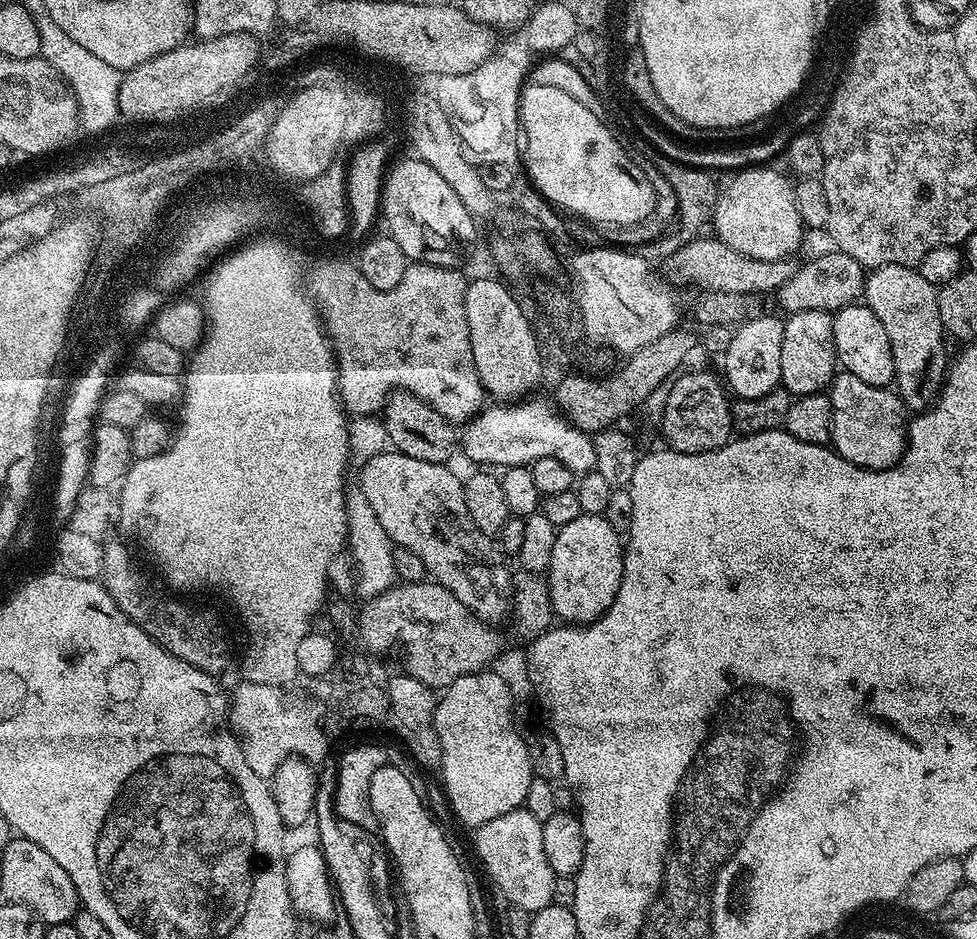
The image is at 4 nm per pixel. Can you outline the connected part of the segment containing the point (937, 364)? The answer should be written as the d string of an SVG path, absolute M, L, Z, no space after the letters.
M897 264L871 269L864 282L863 303L867 304L870 310L874 310L874 314L878 314L878 322L886 326L886 334L890 338L890 350L894 354L896 371L895 391L903 400L905 409L916 414L932 407L940 389L944 387L944 377L950 367L950 357L943 348L946 333L942 326L942 318L938 314L937 291L937 285L926 282L919 270Z

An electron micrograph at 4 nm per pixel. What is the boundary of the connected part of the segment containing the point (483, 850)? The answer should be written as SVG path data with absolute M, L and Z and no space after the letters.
M517 810L480 825L474 832L476 836L474 852L480 855L480 860L484 863L489 878L496 883L497 890L509 900L508 904L511 907L520 908L529 914L540 912L553 903L555 896L552 895L555 894L556 884L558 884L558 877L552 873L550 864L546 862L546 850L542 846L543 829L543 823L538 818L534 818L534 814L530 814L527 810Z

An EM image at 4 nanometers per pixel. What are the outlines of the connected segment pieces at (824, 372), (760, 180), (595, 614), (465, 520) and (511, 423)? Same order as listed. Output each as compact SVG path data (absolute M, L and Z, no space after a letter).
M822 310L793 312L784 320L782 334L782 370L780 384L793 398L823 393L838 371L834 350L833 313Z
M748 166L737 171L736 176L721 191L710 217L715 239L738 250L740 256L759 260L783 260L806 235L802 218L798 214L793 181L788 181L772 166Z
M581 514L570 526L558 529L554 538L554 555L546 573L552 611L565 625L594 624L608 611L620 589L624 573L622 537L603 516Z
M385 450L369 455L368 460L364 464L364 469L360 472L360 488L359 491L366 498L366 502L370 502L370 510L374 510L374 514L378 514L378 522L382 522L382 530L386 530L386 534L392 539L396 548L405 548L406 550L414 550L414 554L418 554L418 558L422 558L424 563L424 571L435 583L441 584L446 590L450 590L450 594L454 594L454 598L458 598L458 602L462 602L462 606L466 606L468 611L476 617L482 624L489 626L497 626L504 619L509 619L510 613L514 608L514 580L506 569L500 565L502 561L501 553L498 551L497 545L494 543L493 537L484 535L482 530L478 530L474 526L474 522L470 518L470 514L466 510L466 498L464 497L464 485L461 477L456 477L449 469L450 467L443 464L431 464L430 462L419 461L417 458L407 457L395 450Z
M530 398L511 404L494 404L483 409L465 425L462 450L478 466L527 467L546 457L554 457L574 476L586 475L596 467L593 439L575 428L551 401Z

